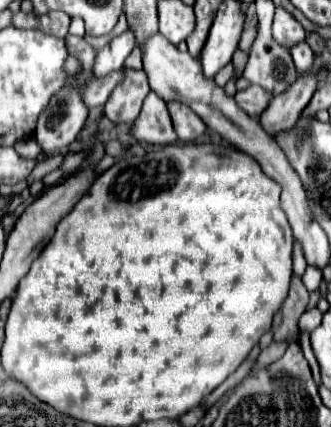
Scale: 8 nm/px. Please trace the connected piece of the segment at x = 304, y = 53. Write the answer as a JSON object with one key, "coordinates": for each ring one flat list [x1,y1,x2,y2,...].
{"coordinates":[[307,43,295,45,295,49,291,49,291,55,295,59,295,67,297,67,299,75,307,75,307,73,313,71,315,55,313,55,313,49]]}

